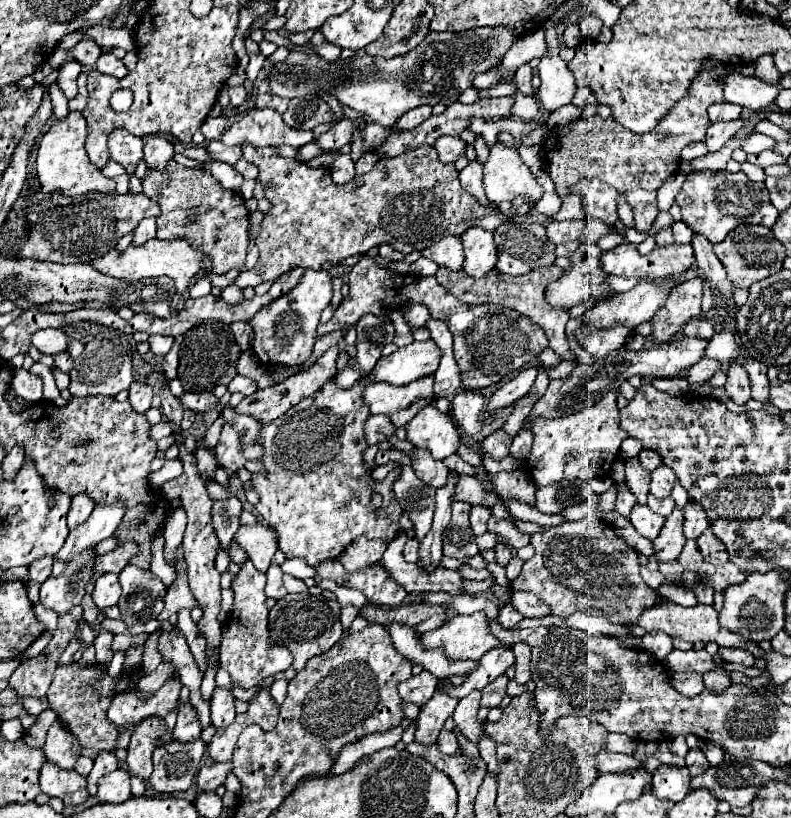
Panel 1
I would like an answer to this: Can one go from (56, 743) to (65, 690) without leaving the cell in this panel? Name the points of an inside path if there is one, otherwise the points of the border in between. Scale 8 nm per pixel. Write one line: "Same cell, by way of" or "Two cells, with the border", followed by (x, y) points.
Two cells, with the border (58, 719), (61, 720), (61, 722), (63, 722), (63, 724), (65, 724), (65, 726), (79, 739), (79, 746), (82, 748), (82, 755)

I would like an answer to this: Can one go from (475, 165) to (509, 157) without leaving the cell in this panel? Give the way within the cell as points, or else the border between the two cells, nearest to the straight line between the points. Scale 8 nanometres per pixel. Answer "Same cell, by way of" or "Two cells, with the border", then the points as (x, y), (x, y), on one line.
Two cells, with the border (483, 163), (482, 183), (484, 186), (484, 191), (487, 200), (497, 205)

